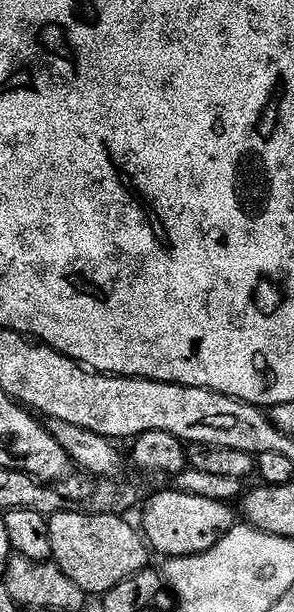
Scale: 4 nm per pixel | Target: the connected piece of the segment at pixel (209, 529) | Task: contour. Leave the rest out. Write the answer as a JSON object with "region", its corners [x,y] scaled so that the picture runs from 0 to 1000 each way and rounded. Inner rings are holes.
{"region":[[[571,799],[541,802],[483,830],[486,861],[483,873],[493,876],[503,895],[568,913],[612,913],[646,907],[680,907],[738,884],[762,881],[806,858],[806,848],[786,837],[786,822],[755,822],[711,812],[656,810],[626,802]]]}

